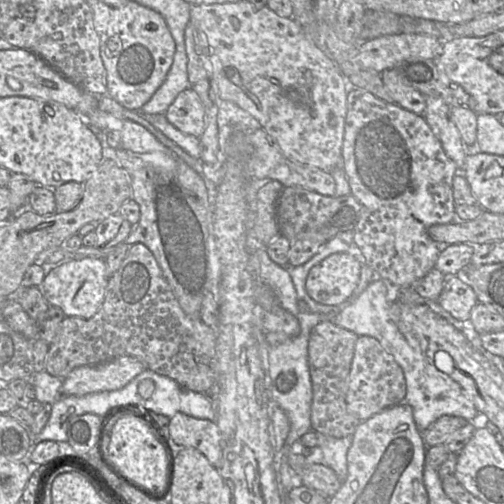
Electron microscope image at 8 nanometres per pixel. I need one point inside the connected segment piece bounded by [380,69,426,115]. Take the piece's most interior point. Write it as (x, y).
(405, 96)

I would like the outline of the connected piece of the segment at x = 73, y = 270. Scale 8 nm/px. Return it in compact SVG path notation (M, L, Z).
M73 259L52 270L47 270L41 289L48 303L60 308L67 317L90 319L104 302L109 278L105 259Z

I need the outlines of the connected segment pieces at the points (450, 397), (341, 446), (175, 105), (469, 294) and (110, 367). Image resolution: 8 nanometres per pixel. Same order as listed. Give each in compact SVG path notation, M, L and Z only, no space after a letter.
M334 237L329 241L327 241L324 245L322 245L319 251L307 262L305 262L300 266L289 268L289 273L297 293L297 299L305 301L315 309L323 310L323 313L320 314L332 315L333 316L332 322L337 326L345 328L358 336L371 336L375 338L385 348L385 350L394 357L395 361L401 367L404 374L406 384L406 394L404 397L404 402L412 407L414 422L416 424L417 429L420 432L424 431L432 422L434 422L437 418L439 418L442 415L462 417L467 421L473 419L477 415L478 411L475 408L473 402L464 394L461 386L446 373L444 372L437 373L434 370L434 367L432 366L429 358L426 357L424 353L420 351L420 345L418 341L415 340L414 337L408 337L404 333L402 333L395 323L394 304L397 301L397 295L393 293L397 288L413 288L413 287L394 287L390 283L381 278L375 278L362 293L360 293L352 302L347 304L342 310L337 310L336 306L328 306L320 304L309 296L305 287L305 282L310 269L315 264L317 264L318 262L320 262L321 260L323 260L324 258L326 258L331 254L348 252L349 247L350 245L342 241L340 238Z
M319 434L318 447L322 451L322 463L332 468L343 483L347 477L347 452L352 443L352 436L336 438Z
M190 87L178 94L165 116L185 134L200 138L205 131L205 108L198 94Z
M456 274L446 276L443 290L437 302L454 318L467 320L478 299L474 290Z
M120 356L100 364L80 366L62 379L60 396L118 390L145 369L145 364L133 356Z

